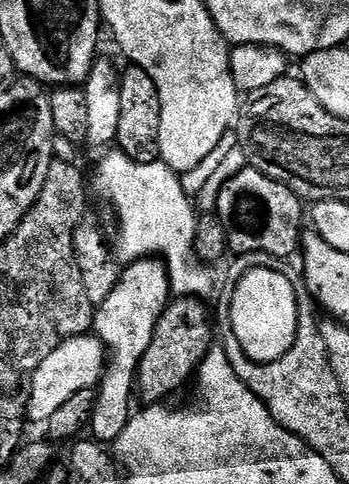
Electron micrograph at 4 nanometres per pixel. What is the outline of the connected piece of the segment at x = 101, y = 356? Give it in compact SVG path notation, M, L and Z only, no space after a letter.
M93 335L64 338L61 345L55 347L55 351L51 351L51 355L47 355L47 359L43 359L43 363L39 363L39 367L33 372L33 379L29 383L29 399L27 402L28 420L30 422L48 423L51 415L55 415L55 411L59 411L59 407L63 407L63 403L67 403L67 399L71 399L71 395L75 395L75 391L93 389L105 370L106 358L105 346Z

